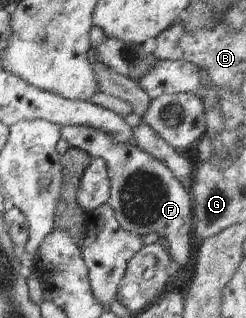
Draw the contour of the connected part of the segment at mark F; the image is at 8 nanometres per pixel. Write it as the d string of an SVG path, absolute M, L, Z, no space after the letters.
M64 125L61 126L61 137L69 142L70 147L104 160L110 181L110 196L106 204L114 211L119 225L126 232L141 237L158 234L161 242L167 240L173 267L180 266L181 269L190 258L188 240L194 227L194 206L190 192L172 172L152 155L140 150L134 142L117 144L111 135L92 127Z

